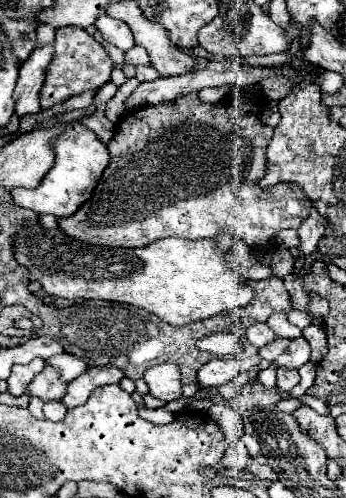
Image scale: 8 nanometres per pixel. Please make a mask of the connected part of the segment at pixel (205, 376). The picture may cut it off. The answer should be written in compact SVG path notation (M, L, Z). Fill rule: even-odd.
M260 356L250 358L216 358L204 364L198 370L198 384L200 386L222 386L236 378L240 372L248 372L250 368L260 364Z

